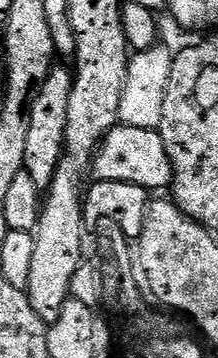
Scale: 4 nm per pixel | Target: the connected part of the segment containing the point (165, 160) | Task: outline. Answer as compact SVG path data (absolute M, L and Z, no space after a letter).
M118 123L100 142L90 173L96 181L134 183L149 191L167 190L172 184L172 160L166 155L166 143L162 143L157 130Z

